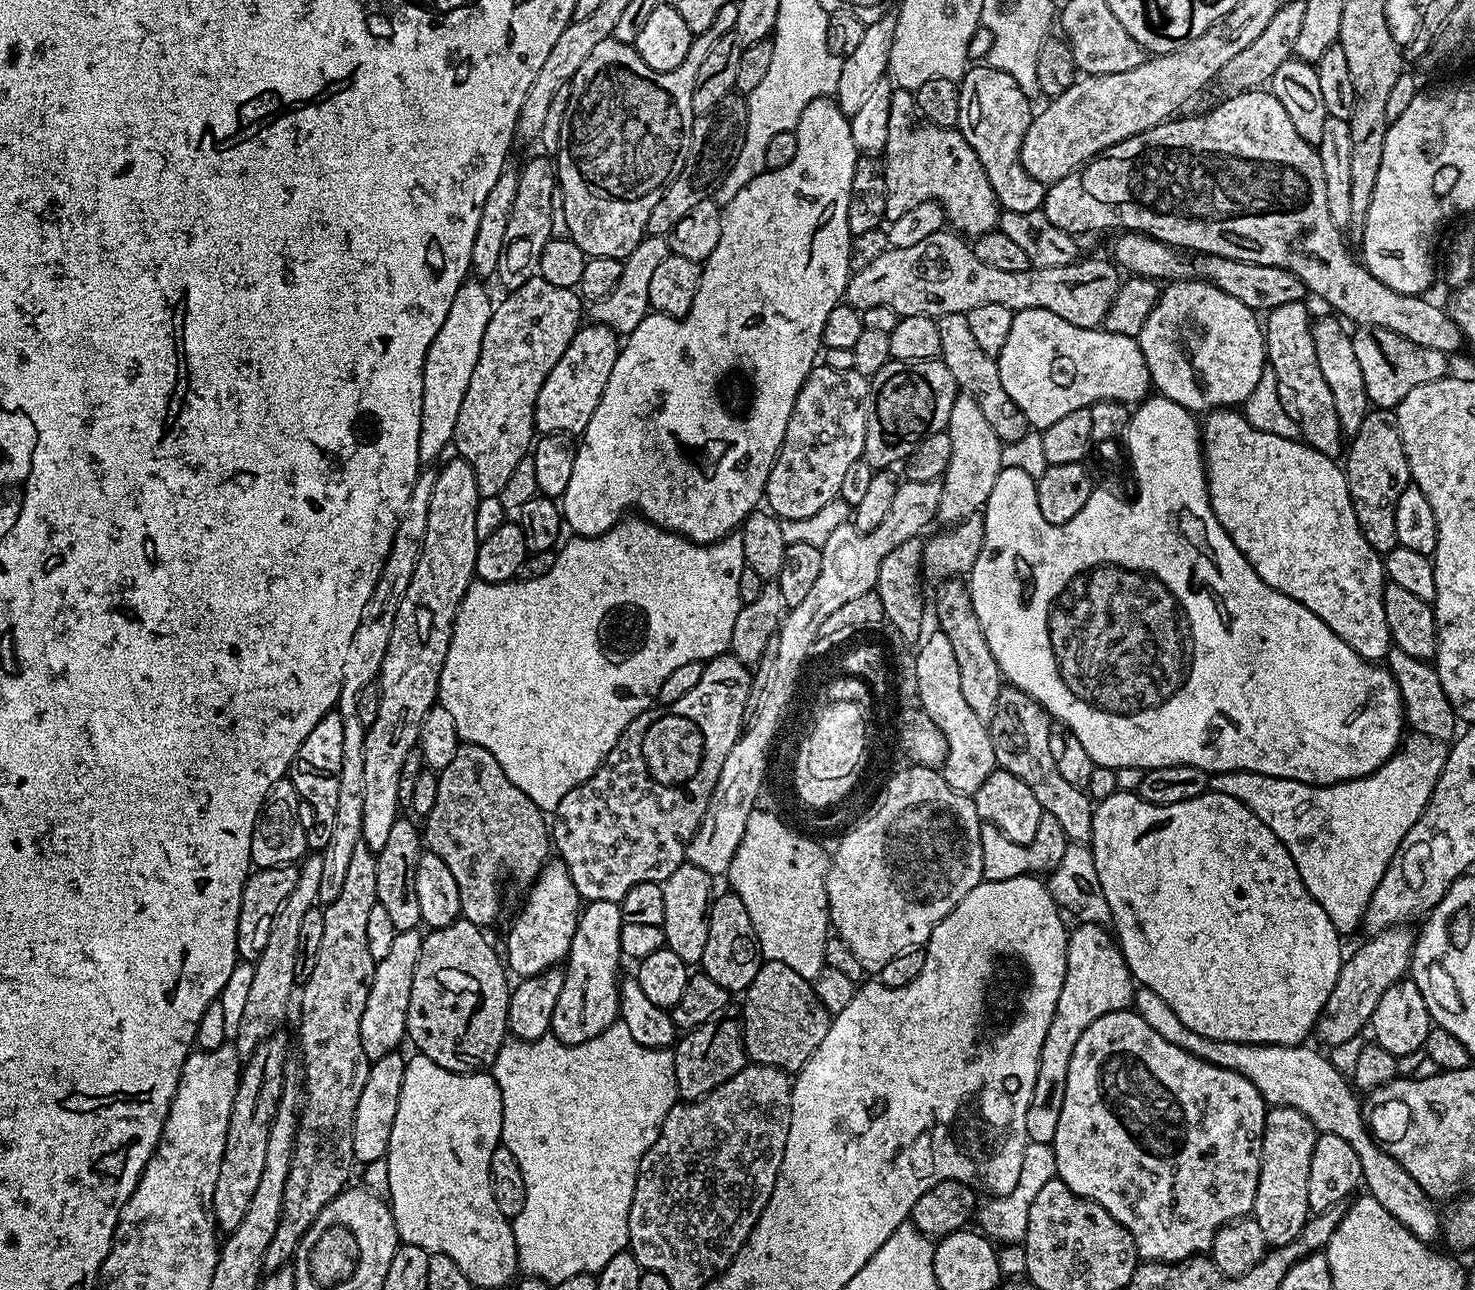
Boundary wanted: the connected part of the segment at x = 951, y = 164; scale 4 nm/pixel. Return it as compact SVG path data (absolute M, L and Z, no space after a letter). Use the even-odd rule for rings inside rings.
M896 90L890 98L890 130L882 159L886 178L885 221L902 218L918 202L936 200L944 207L951 227L965 237L981 236L999 225L1002 209L986 170L982 170L982 162L978 162L978 154L974 154L972 140L956 128L943 128L927 120L911 91Z

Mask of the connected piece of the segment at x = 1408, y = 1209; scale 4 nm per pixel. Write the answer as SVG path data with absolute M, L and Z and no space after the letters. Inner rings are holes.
M1143 986L1136 989L1134 1011L1144 1019L1146 1026L1150 1026L1150 1030L1162 1034L1166 1042L1214 1066L1242 1074L1246 1082L1254 1082L1254 1090L1262 1094L1265 1105L1302 1110L1302 1114L1306 1114L1306 1118L1310 1118L1316 1127L1317 1133L1338 1134L1338 1138L1350 1142L1354 1154L1358 1154L1360 1159L1360 1175L1367 1195L1382 1202L1386 1211L1419 1240L1432 1242L1435 1236L1437 1239L1441 1235L1442 1220L1439 1215L1436 1217L1437 1205L1429 1200L1422 1186L1418 1186L1418 1182L1414 1182L1414 1178L1402 1170L1398 1161L1390 1158L1390 1154L1383 1152L1373 1140L1361 1101L1360 1104L1356 1101L1357 1093L1349 1077L1345 1073L1343 1076L1322 1053L1315 1052L1309 1046L1294 1044L1239 1044L1206 1038L1190 1030L1190 1026L1186 1026L1186 1022L1182 1022L1182 1018L1178 1018L1178 1014L1174 1014L1174 1010L1170 1010L1170 1006L1166 1006L1166 1002L1154 994L1154 990Z

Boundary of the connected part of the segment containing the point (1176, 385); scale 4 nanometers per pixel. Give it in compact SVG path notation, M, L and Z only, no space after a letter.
M1205 280L1165 283L1154 310L1150 310L1150 318L1146 318L1142 326L1138 343L1146 358L1152 388L1193 414L1207 414L1218 408L1243 405L1244 400L1250 398L1254 386L1258 386L1258 378L1262 378L1262 370L1266 366L1264 329L1257 313L1242 306L1238 298L1230 298L1230 294Z

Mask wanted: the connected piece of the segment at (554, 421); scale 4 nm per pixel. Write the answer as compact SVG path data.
M588 322L574 334L570 346L566 346L566 354L554 362L554 370L546 374L546 382L542 382L542 390L538 390L538 402L534 406L534 422L536 432L563 432L565 434L583 434L590 418L594 418L594 410L598 410L598 402L602 402L602 394L606 390L606 382L610 382L610 374L614 371L614 362L622 347L616 341L618 334L599 322Z

